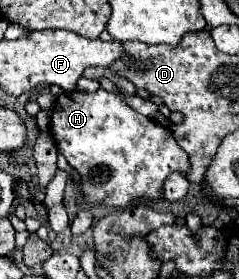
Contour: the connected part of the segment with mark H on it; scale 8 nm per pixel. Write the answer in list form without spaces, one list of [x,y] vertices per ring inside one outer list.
[[[119,89],[61,93],[51,111],[49,133],[67,163],[79,175],[81,195],[87,203],[129,207],[141,199],[149,203],[161,201],[165,179],[173,171],[179,171],[183,177],[191,171],[191,161],[173,133],[155,119],[137,113]]]

